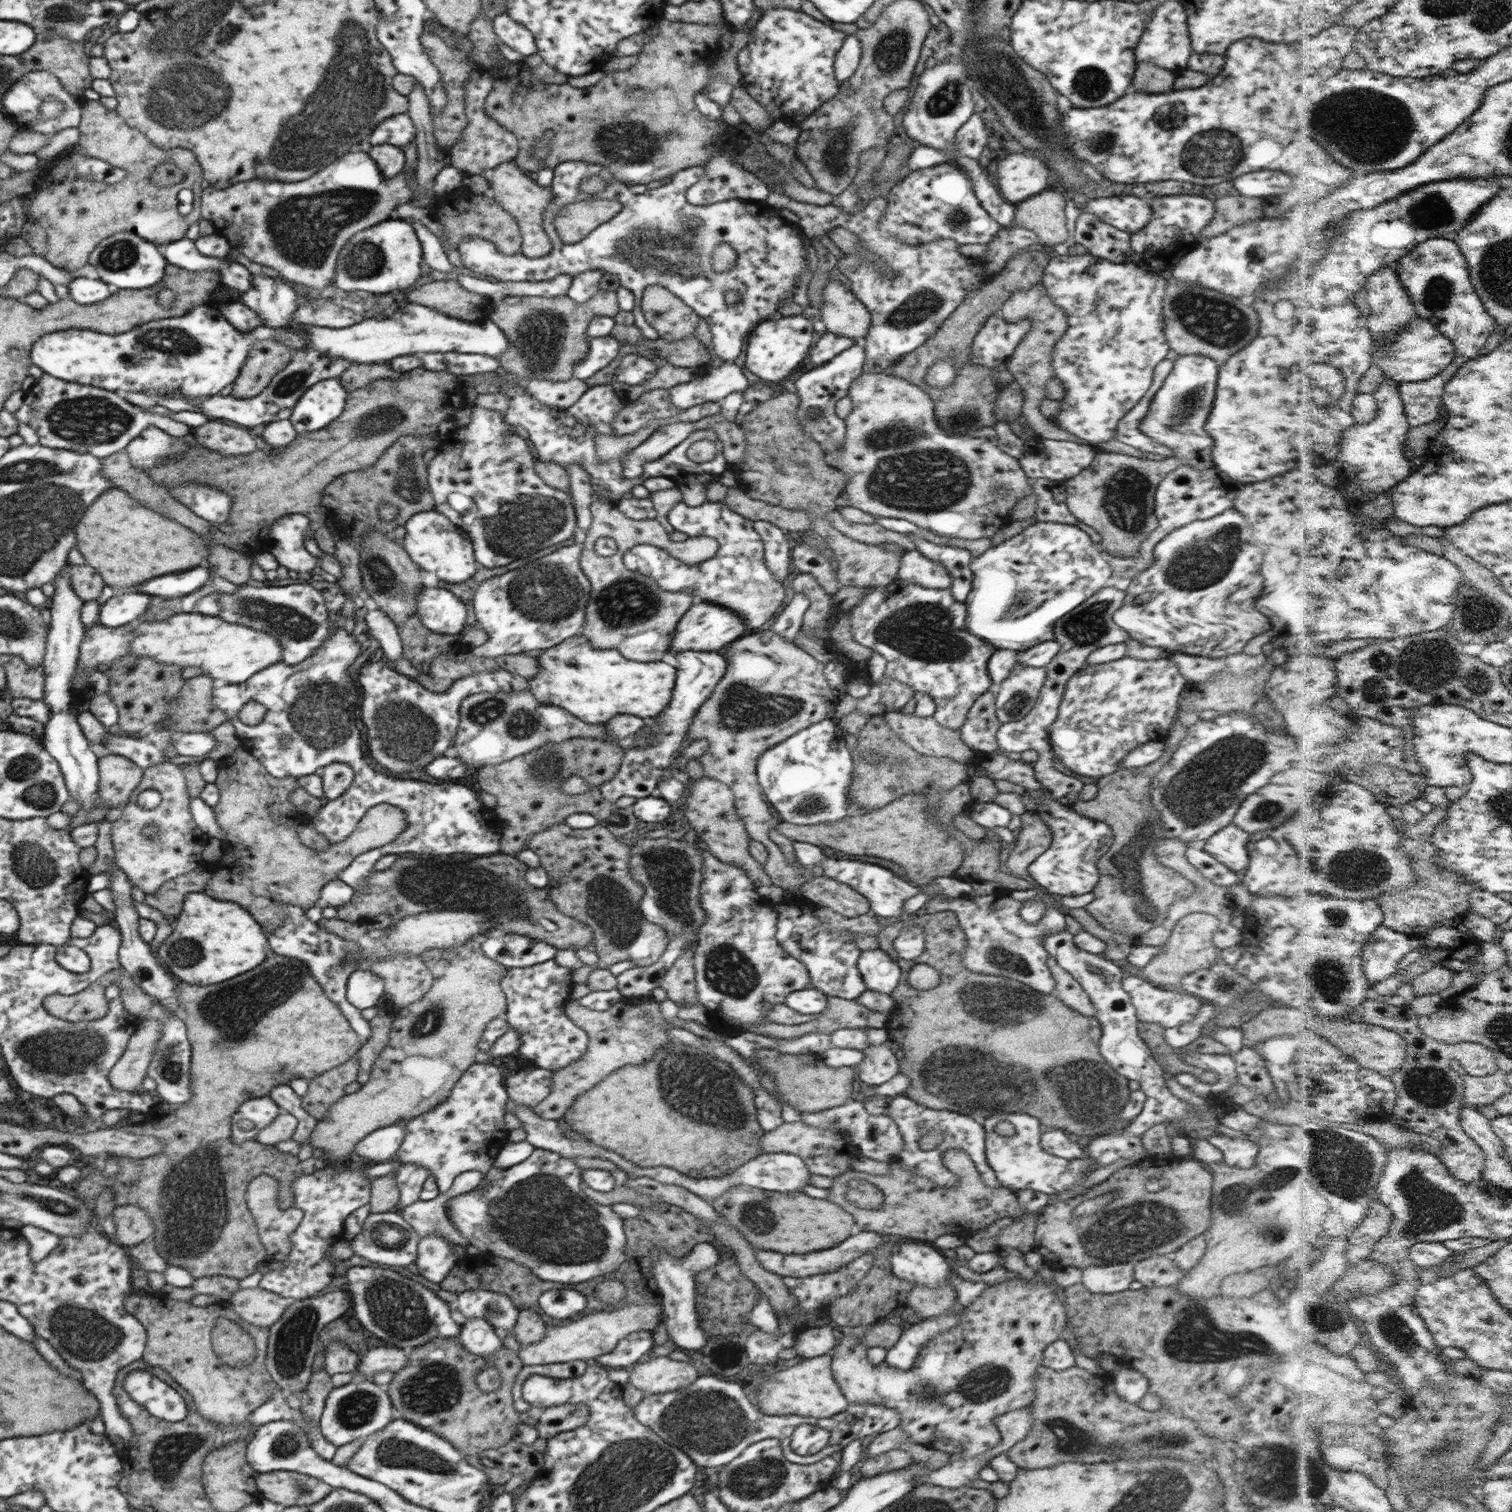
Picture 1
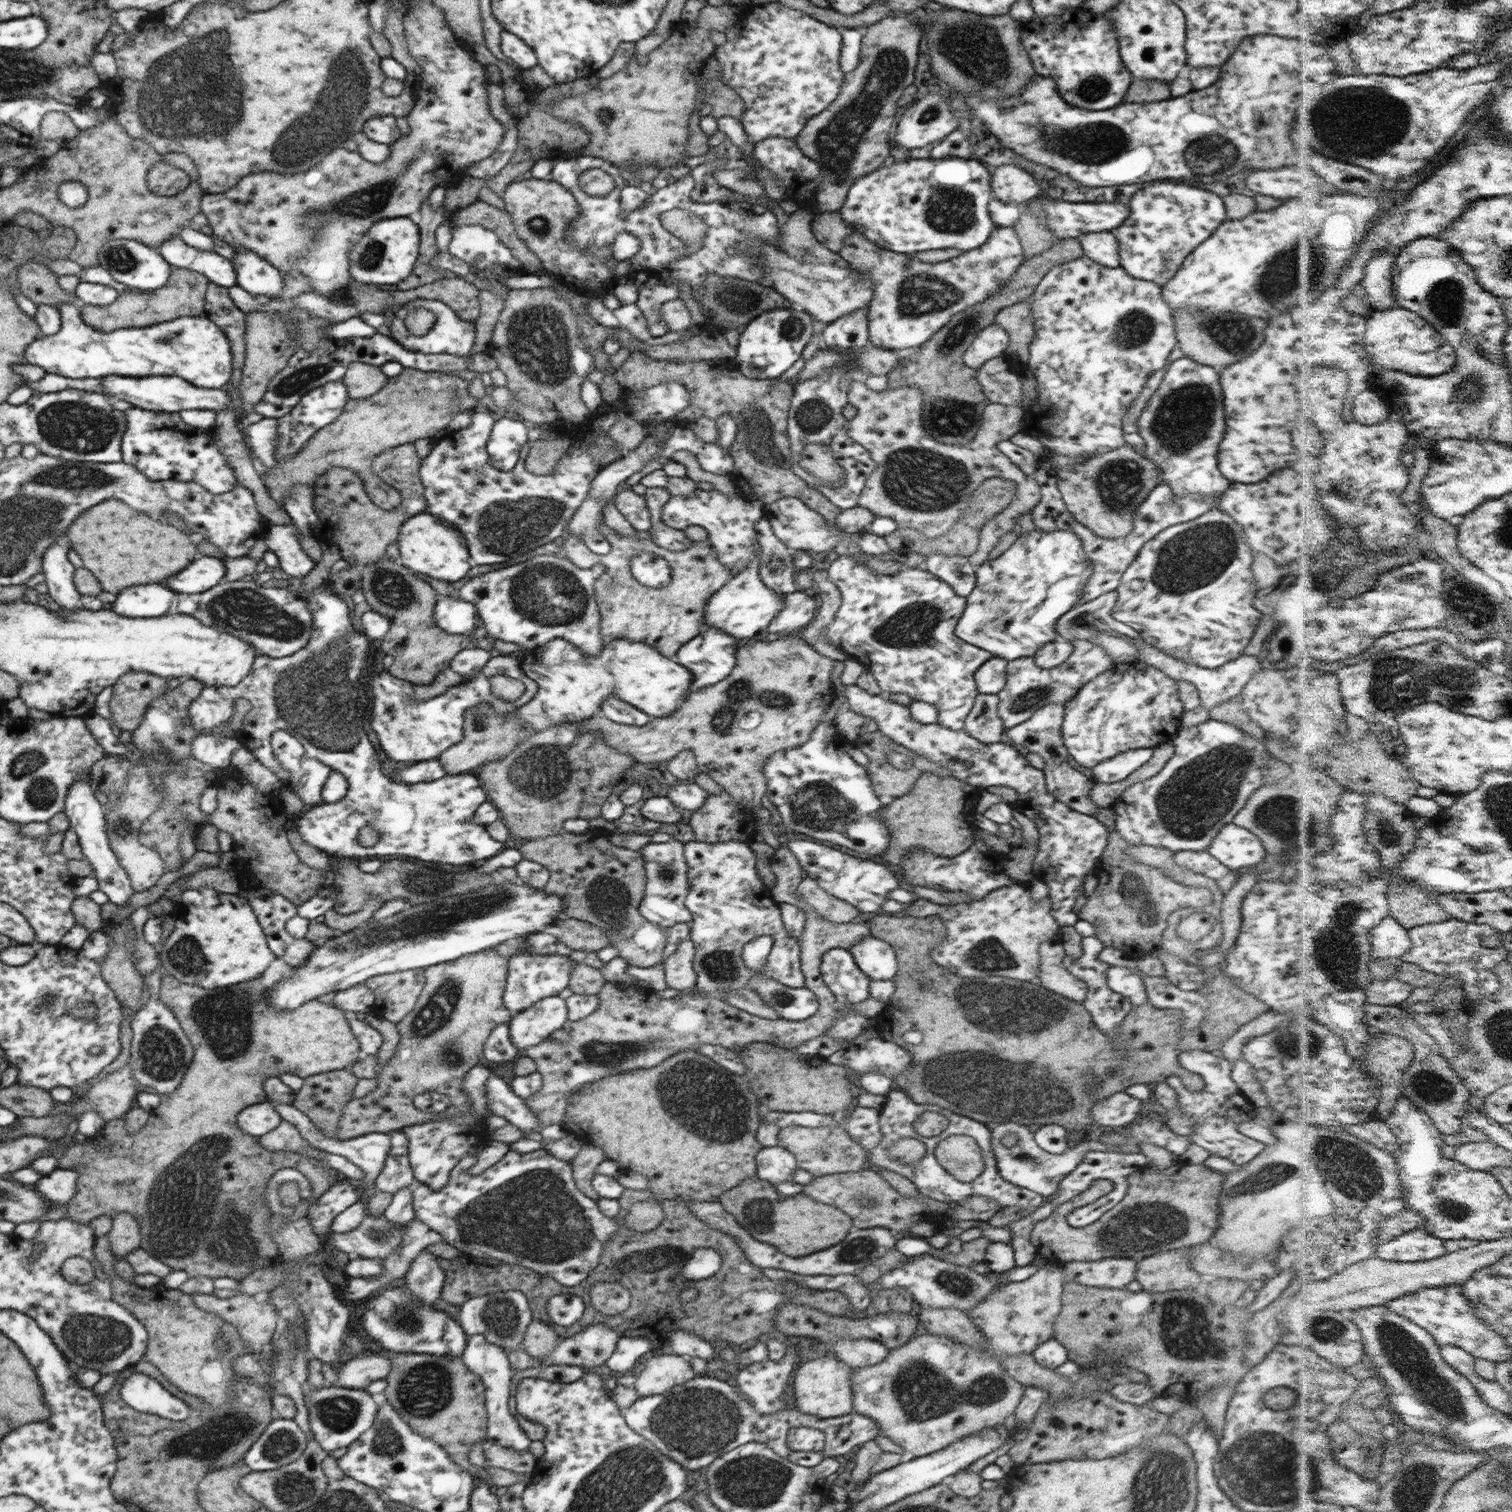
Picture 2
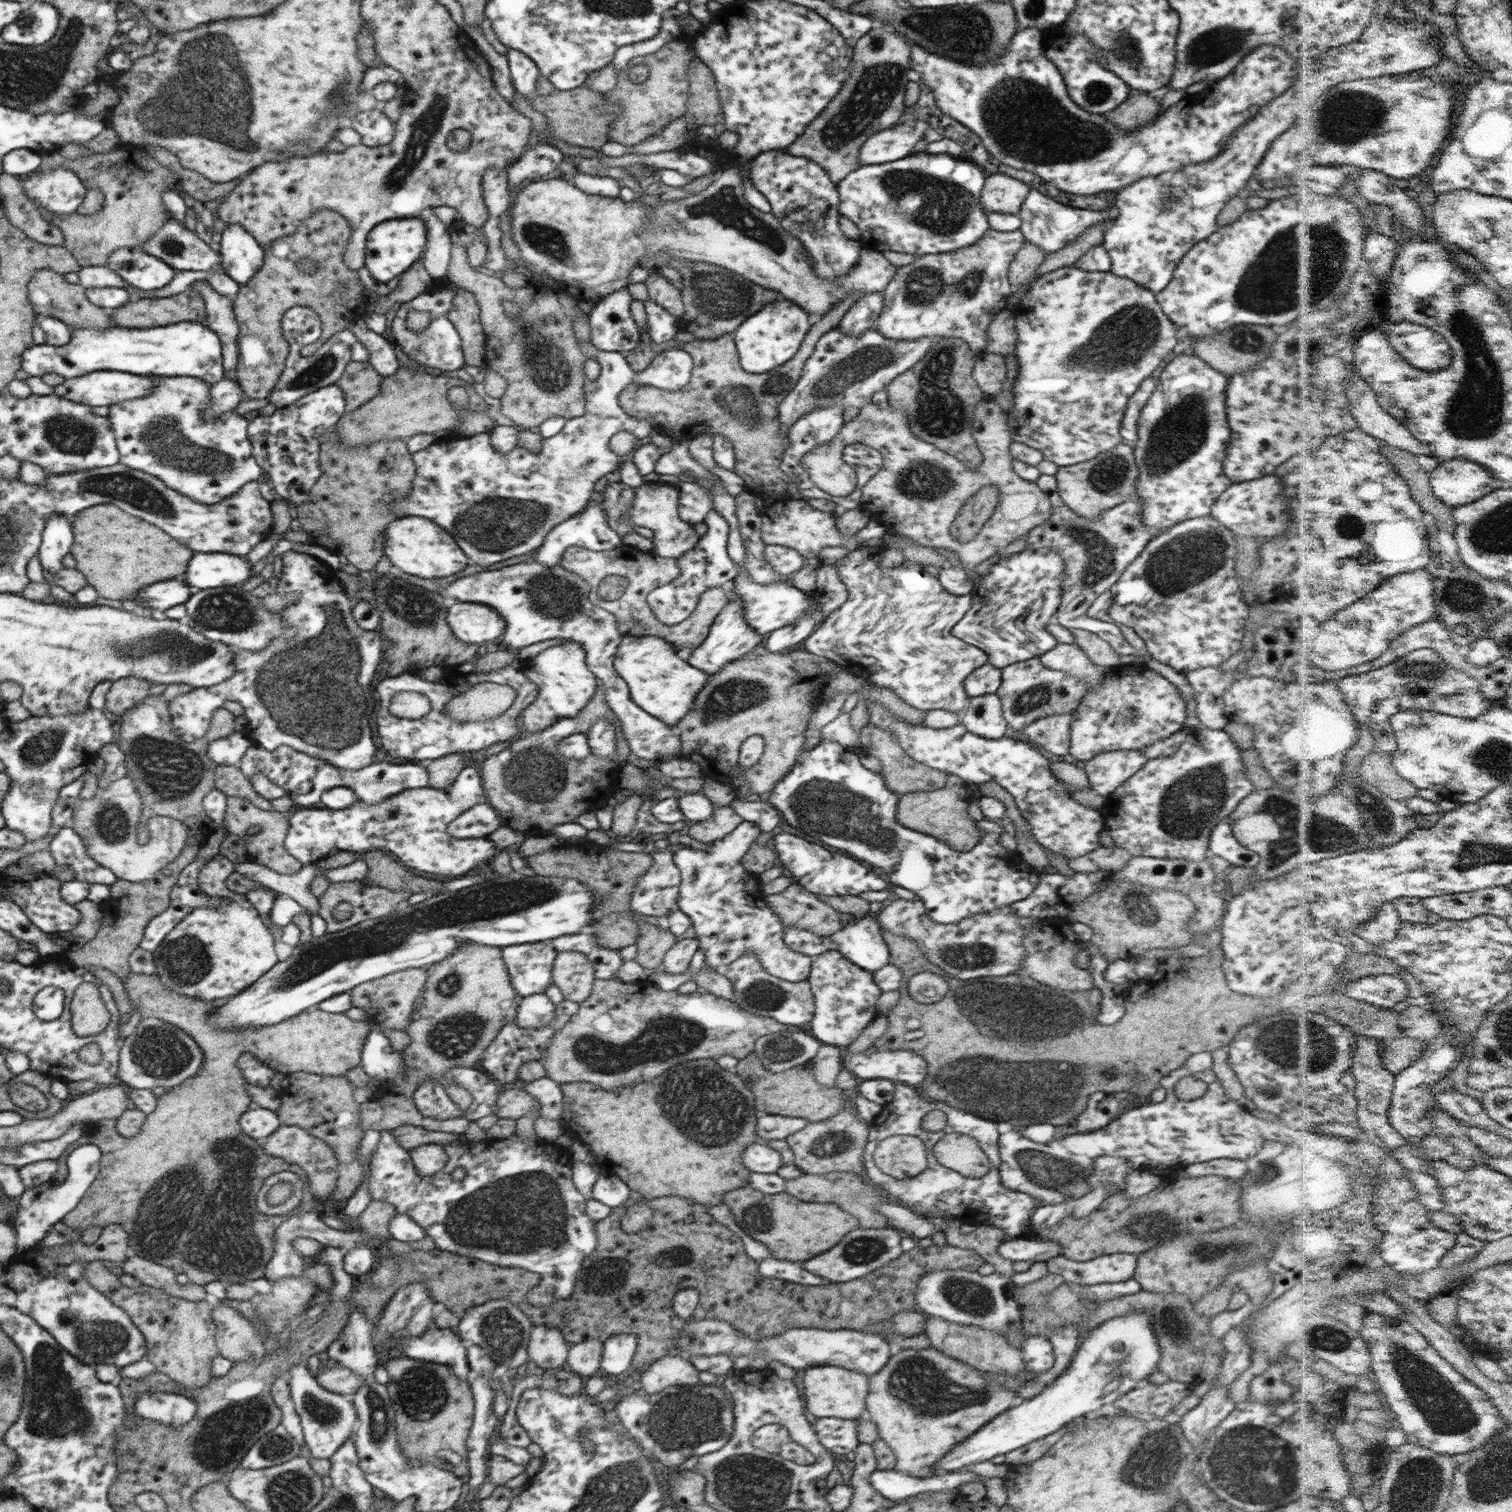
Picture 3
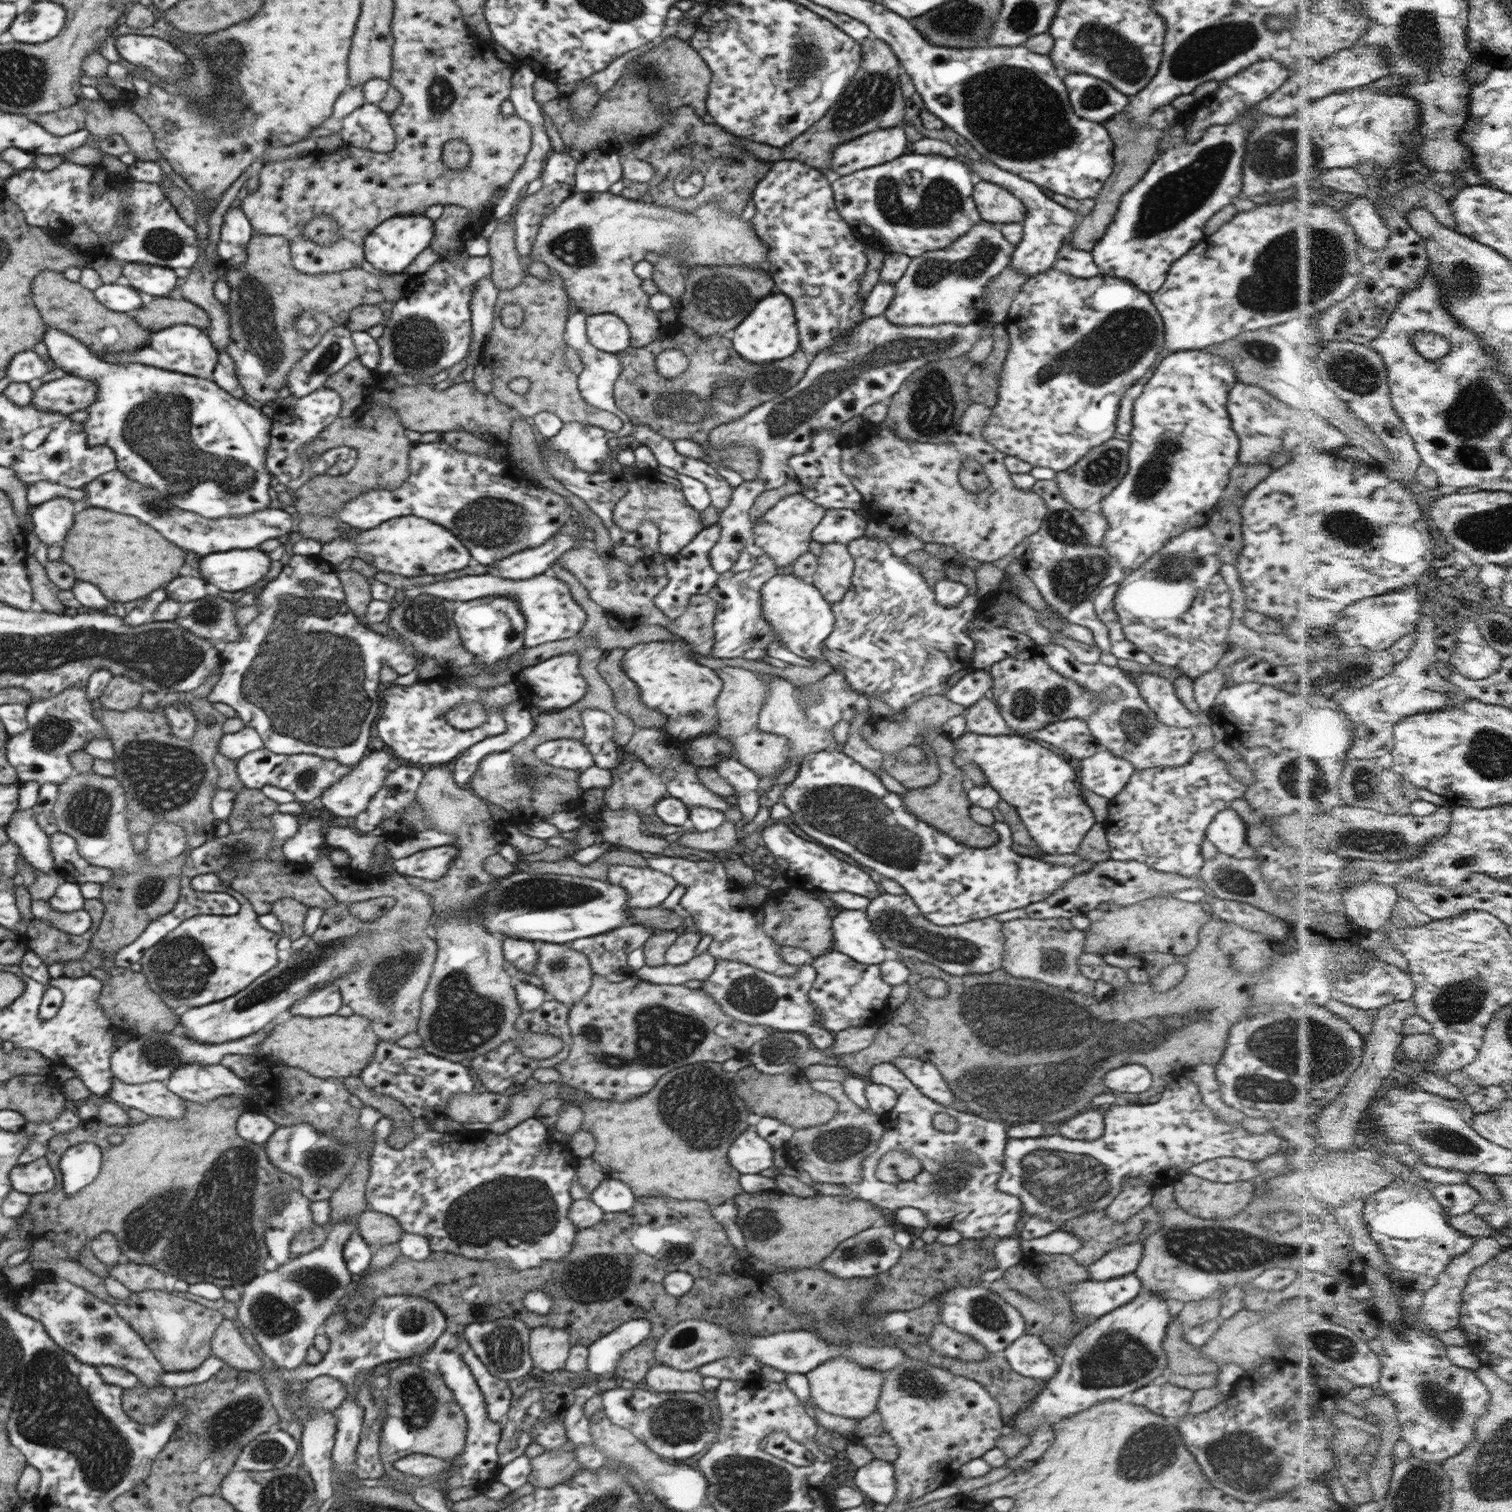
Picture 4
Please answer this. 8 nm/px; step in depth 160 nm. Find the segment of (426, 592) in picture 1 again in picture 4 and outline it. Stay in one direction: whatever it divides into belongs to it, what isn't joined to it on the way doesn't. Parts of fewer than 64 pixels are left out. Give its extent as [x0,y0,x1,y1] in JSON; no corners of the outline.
[452,595,525,666]

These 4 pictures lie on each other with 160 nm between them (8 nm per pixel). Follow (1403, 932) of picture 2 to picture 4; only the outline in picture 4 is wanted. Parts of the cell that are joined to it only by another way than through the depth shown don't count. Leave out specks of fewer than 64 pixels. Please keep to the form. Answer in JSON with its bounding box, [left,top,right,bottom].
[1342,879,1400,933]

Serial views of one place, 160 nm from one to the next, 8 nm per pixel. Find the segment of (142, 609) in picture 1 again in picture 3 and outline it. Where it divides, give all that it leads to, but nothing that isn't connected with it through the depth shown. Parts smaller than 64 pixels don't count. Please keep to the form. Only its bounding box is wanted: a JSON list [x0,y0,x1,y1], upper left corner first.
[133,580,193,616]

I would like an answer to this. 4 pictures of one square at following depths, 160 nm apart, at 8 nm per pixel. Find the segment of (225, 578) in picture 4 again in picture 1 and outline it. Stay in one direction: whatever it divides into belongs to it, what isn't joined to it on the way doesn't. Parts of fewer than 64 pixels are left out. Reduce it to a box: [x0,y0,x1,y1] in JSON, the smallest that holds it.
[141,568,209,600]

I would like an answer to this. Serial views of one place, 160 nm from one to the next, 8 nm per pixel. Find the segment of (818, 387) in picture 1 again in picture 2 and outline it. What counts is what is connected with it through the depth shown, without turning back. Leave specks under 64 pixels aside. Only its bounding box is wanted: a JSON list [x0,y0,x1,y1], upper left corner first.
[786,365,876,509]

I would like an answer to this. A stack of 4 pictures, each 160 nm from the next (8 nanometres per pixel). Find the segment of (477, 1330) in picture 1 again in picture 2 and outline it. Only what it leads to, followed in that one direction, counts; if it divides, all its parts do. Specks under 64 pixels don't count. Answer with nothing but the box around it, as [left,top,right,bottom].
[460,1334,531,1451]

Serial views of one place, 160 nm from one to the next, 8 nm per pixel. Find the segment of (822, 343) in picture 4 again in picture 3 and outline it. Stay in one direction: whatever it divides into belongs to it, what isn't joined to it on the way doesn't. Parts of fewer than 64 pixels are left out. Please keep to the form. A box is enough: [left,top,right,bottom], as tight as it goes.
[749,149,861,280]

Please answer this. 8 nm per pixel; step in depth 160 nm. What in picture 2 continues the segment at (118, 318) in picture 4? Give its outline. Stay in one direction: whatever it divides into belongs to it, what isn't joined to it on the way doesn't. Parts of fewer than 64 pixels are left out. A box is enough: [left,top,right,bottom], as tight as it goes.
[18,260,76,307]

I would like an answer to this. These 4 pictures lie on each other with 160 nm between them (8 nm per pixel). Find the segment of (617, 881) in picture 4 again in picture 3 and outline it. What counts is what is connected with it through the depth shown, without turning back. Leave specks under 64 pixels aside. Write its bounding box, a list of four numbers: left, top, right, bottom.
[629,848,680,917]

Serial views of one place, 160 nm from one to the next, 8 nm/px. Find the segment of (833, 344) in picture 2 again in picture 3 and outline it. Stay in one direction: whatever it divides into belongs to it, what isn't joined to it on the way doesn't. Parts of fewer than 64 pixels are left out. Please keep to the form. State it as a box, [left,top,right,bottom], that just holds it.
[837,291,883,335]

